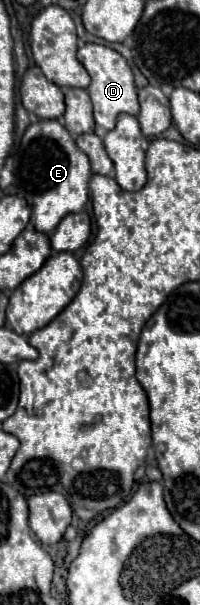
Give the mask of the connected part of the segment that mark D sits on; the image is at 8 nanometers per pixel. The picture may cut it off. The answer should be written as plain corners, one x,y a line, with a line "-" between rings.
84,44
78,48
78,60
82,66
88,70
92,82
88,86
90,100
94,104
94,120
98,126
112,130
116,124
118,114
138,114
138,96
136,96
136,86
134,86
134,76
126,60
112,48
102,46
102,44

